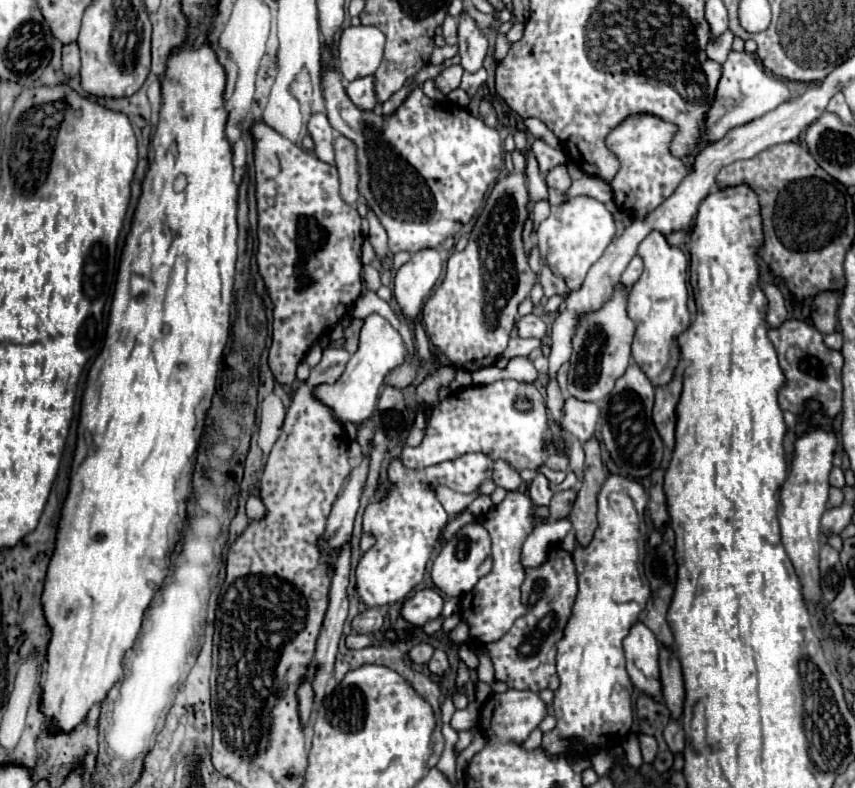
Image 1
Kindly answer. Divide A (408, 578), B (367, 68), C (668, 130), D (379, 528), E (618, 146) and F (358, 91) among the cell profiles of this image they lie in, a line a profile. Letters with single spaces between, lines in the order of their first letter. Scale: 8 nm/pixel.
A D
B
C E
F

